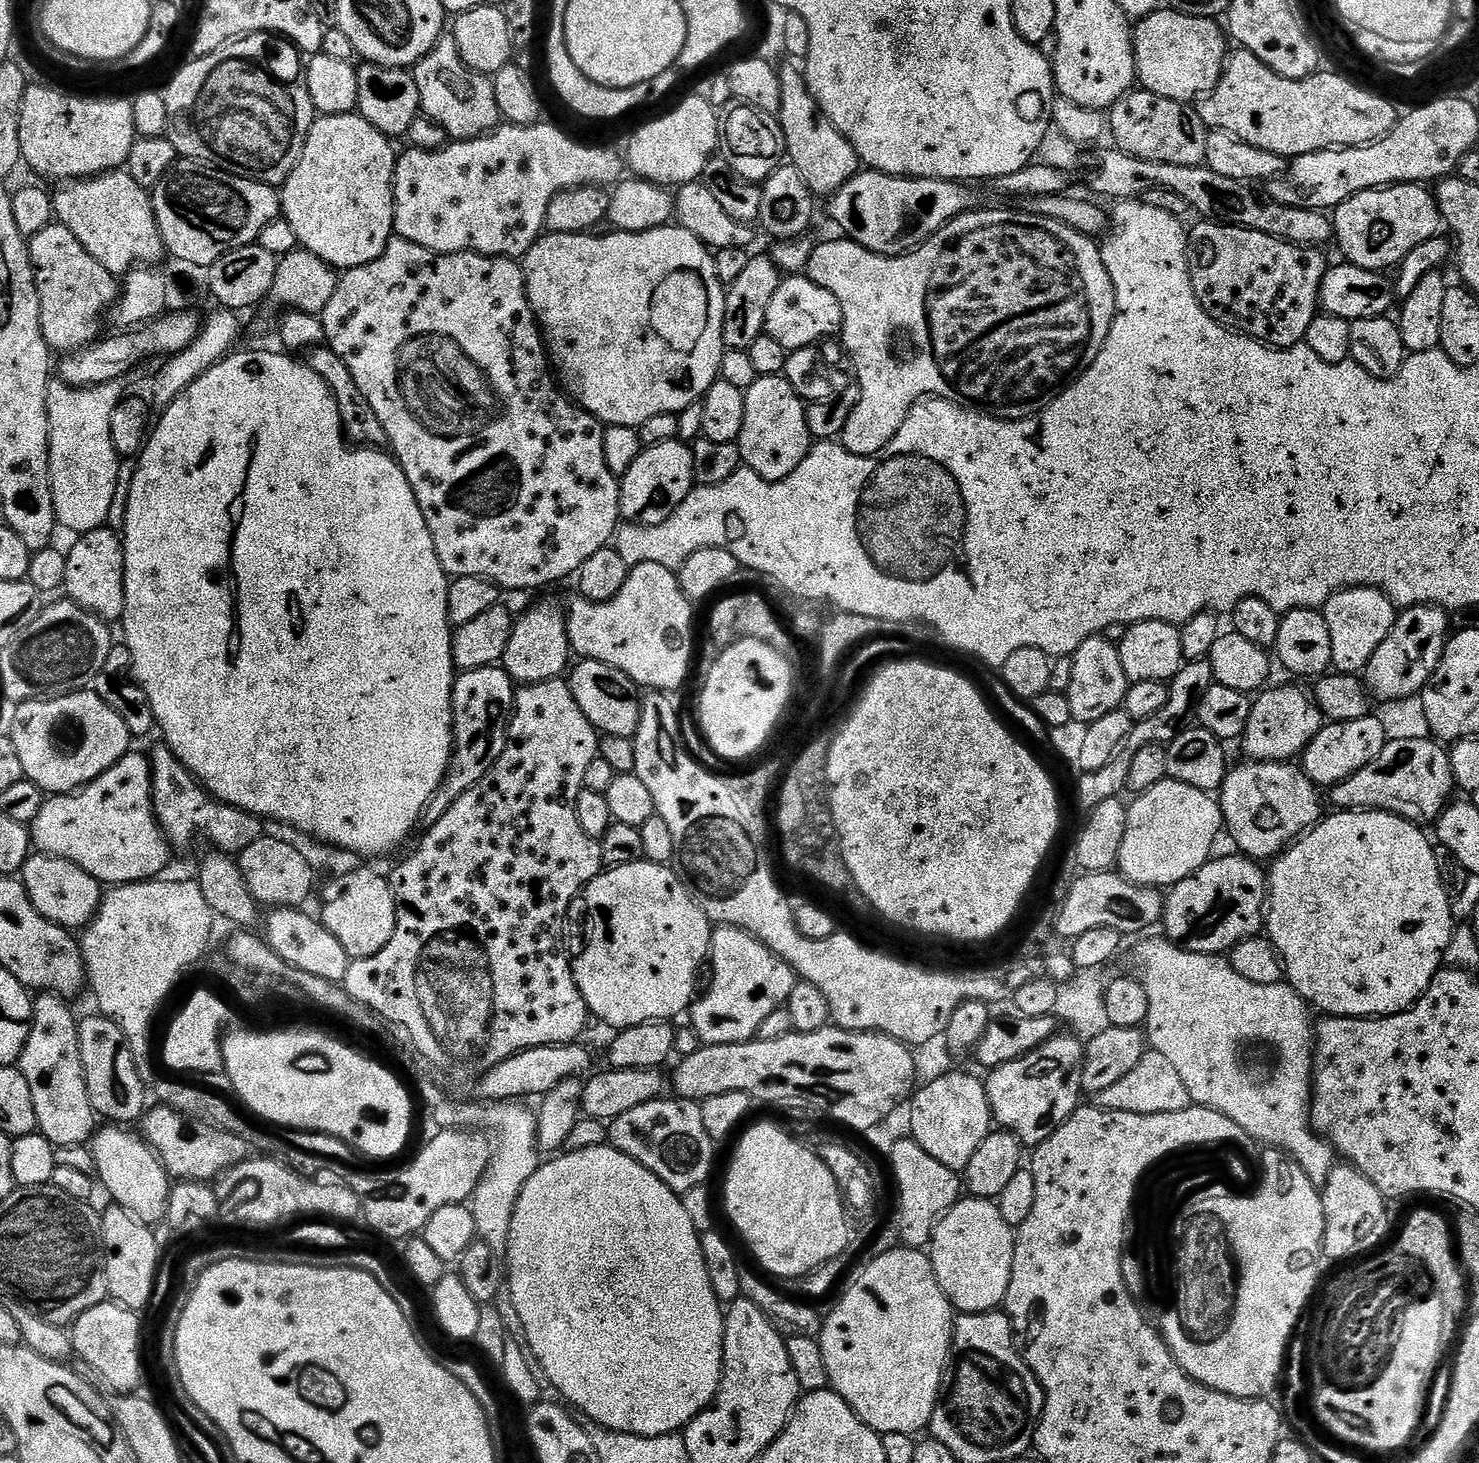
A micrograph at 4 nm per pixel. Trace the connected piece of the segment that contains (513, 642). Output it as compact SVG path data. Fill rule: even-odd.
M536 604L521 620L519 617L513 623L502 667L517 685L537 684L563 677L569 667L568 656L570 645L565 609L556 604Z

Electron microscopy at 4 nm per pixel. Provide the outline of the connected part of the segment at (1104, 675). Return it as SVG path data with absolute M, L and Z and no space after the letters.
M1103 635L1092 636L1086 642L1082 642L1082 646L1072 655L1072 682L1070 682L1066 695L1070 702L1072 721L1075 725L1087 726L1097 721L1098 718L1105 717L1106 714L1117 711L1124 703L1125 694L1128 693L1130 681L1122 667L1119 647L1113 641L1111 643L1108 638Z

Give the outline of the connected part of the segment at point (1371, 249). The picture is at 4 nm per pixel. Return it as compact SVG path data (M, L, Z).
M1393 184L1386 188L1367 188L1365 192L1355 192L1349 200L1342 202L1334 210L1334 240L1340 243L1340 252L1347 263L1365 268L1371 272L1383 273L1384 268L1395 269L1422 242L1433 239L1442 228L1440 206L1435 195L1427 192L1427 187L1418 184Z

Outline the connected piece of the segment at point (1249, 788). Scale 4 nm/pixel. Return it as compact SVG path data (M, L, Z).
M1257 760L1229 767L1224 778L1224 785L1218 793L1220 812L1224 816L1223 827L1232 835L1243 855L1257 861L1268 862L1281 855L1293 842L1300 839L1305 832L1316 827L1322 819L1320 812L1321 789L1308 777L1303 767L1296 762L1282 760Z

